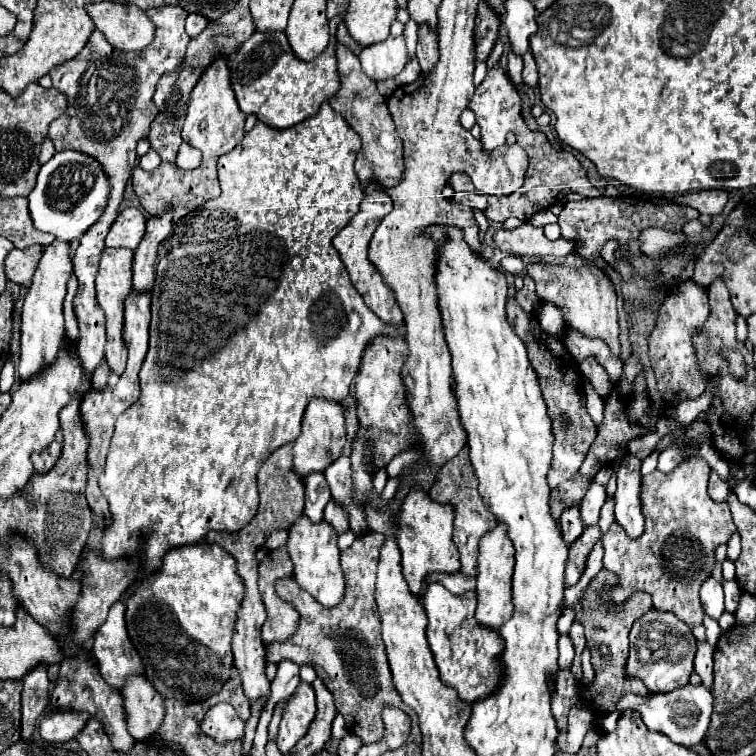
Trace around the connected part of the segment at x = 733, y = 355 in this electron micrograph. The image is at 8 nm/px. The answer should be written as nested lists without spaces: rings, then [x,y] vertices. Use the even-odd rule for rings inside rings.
[[[725,351],[727,359],[729,359],[729,367],[731,367],[731,373],[735,377],[743,377],[745,375],[745,363],[743,363],[743,357],[739,351]]]

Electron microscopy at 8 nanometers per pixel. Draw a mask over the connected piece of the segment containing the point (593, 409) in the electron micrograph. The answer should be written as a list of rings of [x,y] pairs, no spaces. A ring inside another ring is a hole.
[[[587,383],[585,385],[585,399],[587,399],[587,411],[589,411],[589,415],[593,417],[593,421],[597,423],[597,425],[601,425],[601,419],[603,419],[603,407],[605,407],[605,403],[603,403],[603,399],[593,391],[593,385],[591,383]]]

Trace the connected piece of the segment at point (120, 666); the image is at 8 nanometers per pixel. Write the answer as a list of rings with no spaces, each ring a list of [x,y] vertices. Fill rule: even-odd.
[[[117,601],[109,609],[107,621],[95,633],[93,655],[101,677],[115,689],[121,689],[129,675],[145,675],[141,655],[125,631],[125,603]]]

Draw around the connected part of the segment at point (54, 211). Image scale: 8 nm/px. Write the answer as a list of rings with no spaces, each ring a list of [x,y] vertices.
[[[59,151],[47,161],[37,177],[35,189],[29,193],[29,211],[39,231],[53,233],[59,239],[75,241],[83,235],[105,209],[109,201],[109,177],[97,159],[79,151]]]

